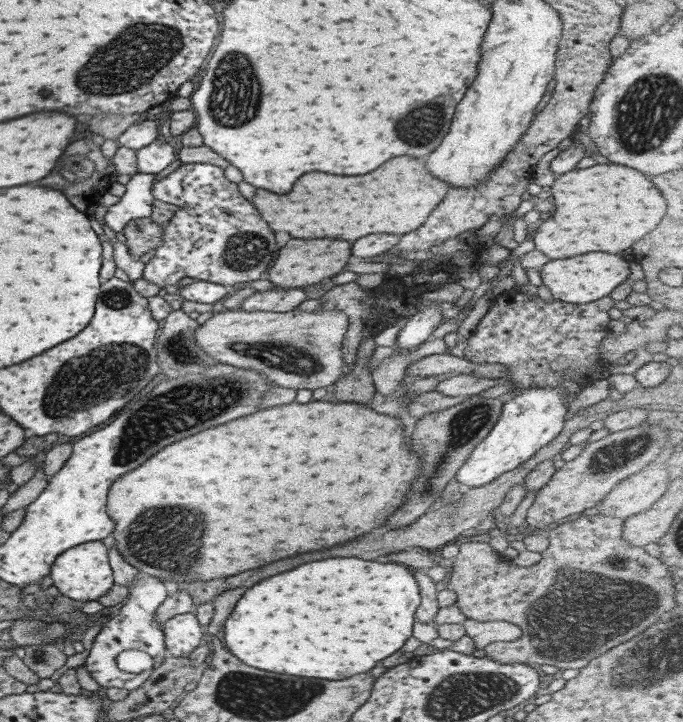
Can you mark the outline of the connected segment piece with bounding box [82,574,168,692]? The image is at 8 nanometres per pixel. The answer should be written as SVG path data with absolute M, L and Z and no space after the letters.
M147 574L135 576L135 580L127 586L126 602L117 615L103 622L99 632L93 638L89 653L82 664L82 668L87 669L89 677L97 682L99 687L122 689L129 692L140 688L143 681L147 680L148 671L131 674L131 672L123 672L117 668L115 657L123 650L135 649L149 654L151 660L153 660L153 668L157 668L163 662L167 655L163 642L163 631L161 631L161 628L157 628L157 621L153 619L153 616L155 616L155 610L157 610L159 604L167 596L163 583Z

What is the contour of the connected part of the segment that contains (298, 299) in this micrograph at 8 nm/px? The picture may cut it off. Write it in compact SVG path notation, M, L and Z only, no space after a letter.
M270 289L254 291L249 298L239 304L239 310L245 312L287 312L295 309L305 300L305 292L297 289Z

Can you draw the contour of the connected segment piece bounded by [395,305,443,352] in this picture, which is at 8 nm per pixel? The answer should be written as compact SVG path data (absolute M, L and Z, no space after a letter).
M431 305L425 307L423 311L417 311L407 318L405 325L401 326L395 341L396 346L403 352L412 350L425 342L442 321L439 305Z

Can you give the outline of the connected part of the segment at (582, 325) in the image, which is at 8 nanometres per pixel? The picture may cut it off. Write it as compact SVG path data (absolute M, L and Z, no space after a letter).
M515 289L509 290L508 292L501 293L499 295L492 297L492 307L488 310L483 317L479 320L477 325L475 326L475 330L471 333L468 338L468 342L466 347L463 349L463 358L467 359L469 362L475 362L475 364L503 364L503 366L507 366L509 373L505 375L505 380L511 380L511 386L513 386L513 391L510 394L502 397L502 400L506 400L512 395L517 394L517 392L521 392L521 390L525 390L525 388L535 388L537 387L545 387L549 386L549 388L557 388L557 386L561 386L561 382L565 380L565 382L573 382L573 384L577 384L579 388L583 388L592 382L592 377L588 378L581 377L579 374L579 370L587 370L591 365L598 366L600 369L600 373L595 376L604 374L604 364L602 364L599 359L599 344L606 338L609 334L608 331L608 322L610 321L609 315L607 315L607 310L613 306L614 300L609 297L609 295L604 296L603 298L599 298L599 300L593 300L593 302L589 302L587 304L569 304L567 302L561 302L561 300L557 300L557 298L552 298L552 301L542 300L537 295L527 295L521 292L518 292Z

